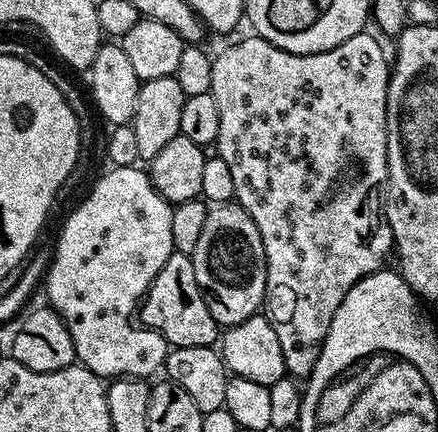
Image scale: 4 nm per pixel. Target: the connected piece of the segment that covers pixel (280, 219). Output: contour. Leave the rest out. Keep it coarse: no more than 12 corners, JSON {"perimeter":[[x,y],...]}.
{"perimeter":[[248,36],[213,58],[215,154],[308,377],[394,249],[390,55]]}

